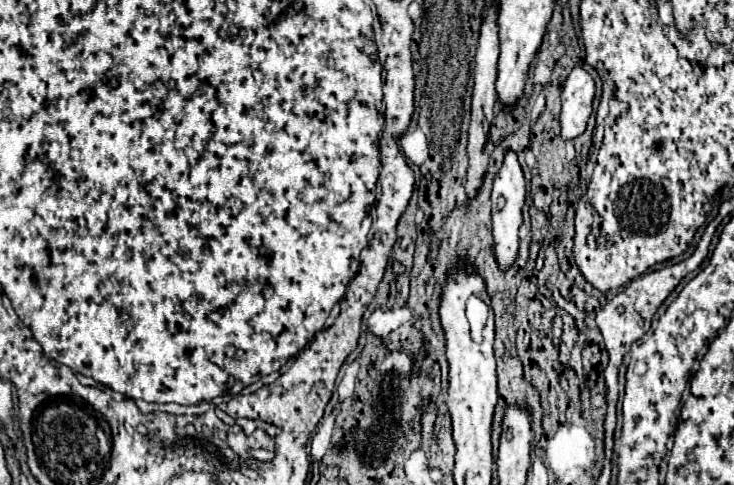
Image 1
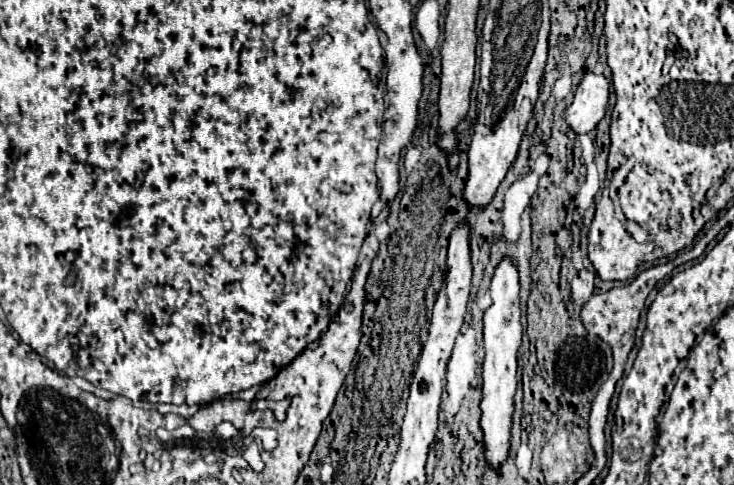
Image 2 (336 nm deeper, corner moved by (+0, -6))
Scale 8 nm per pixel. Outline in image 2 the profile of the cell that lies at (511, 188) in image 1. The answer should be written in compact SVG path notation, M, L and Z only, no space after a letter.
M503 256L495 268L495 276L489 286L493 304L485 310L485 364L483 364L483 400L481 400L481 428L485 432L485 458L489 466L499 468L509 450L509 430L513 414L513 396L517 386L517 348L521 344L519 322L519 270L511 256Z

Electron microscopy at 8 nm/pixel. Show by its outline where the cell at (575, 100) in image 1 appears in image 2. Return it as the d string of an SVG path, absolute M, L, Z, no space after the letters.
M587 72L575 90L575 100L565 112L565 120L575 134L591 132L605 116L609 84L603 74Z

